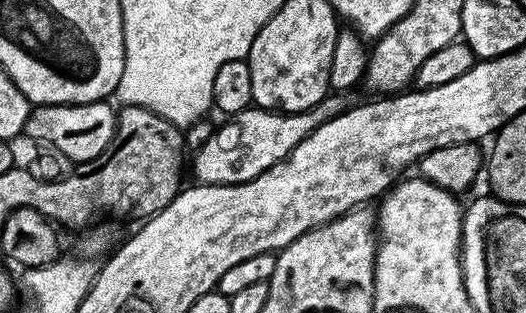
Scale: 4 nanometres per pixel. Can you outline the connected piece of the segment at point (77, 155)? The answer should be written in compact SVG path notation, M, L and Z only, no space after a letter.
M104 100L92 101L86 105L38 105L30 108L24 136L50 145L55 152L62 153L72 163L94 161L111 143L117 130L118 110L112 109L109 104L108 100Z

